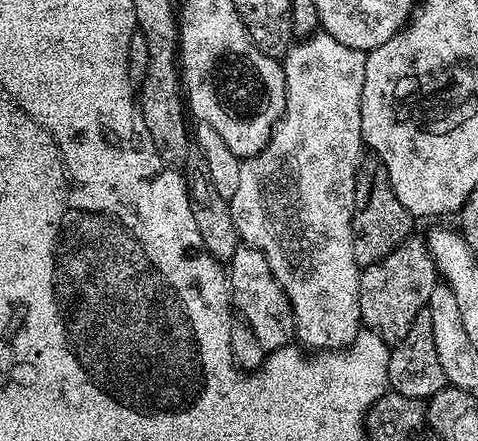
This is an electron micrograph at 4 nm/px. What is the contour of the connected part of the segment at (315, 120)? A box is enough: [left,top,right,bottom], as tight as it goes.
[228,32,367,352]

